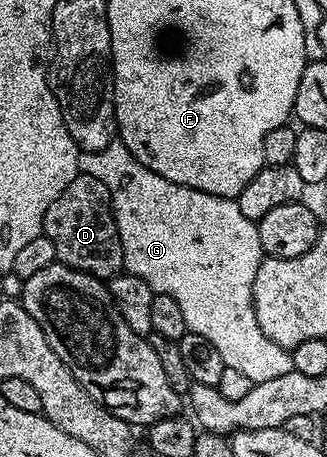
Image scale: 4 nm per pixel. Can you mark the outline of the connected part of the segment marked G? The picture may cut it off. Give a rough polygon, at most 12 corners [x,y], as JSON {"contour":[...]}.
{"contour":[[121,139],[83,152],[125,272],[255,385],[294,372],[256,323],[264,254],[237,200]]}

